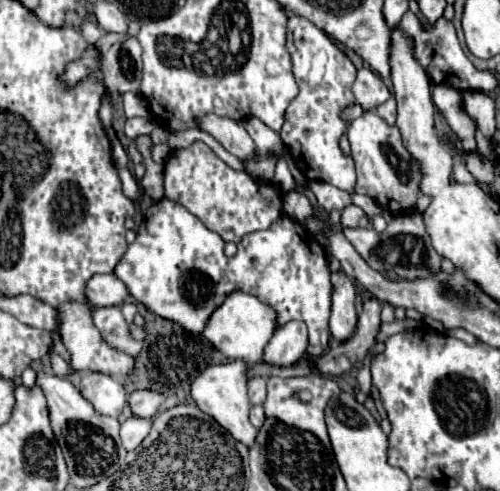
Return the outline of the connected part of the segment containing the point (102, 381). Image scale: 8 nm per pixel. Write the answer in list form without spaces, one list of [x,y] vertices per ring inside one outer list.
[[[90,371],[84,373],[80,383],[80,393],[94,405],[96,411],[102,415],[118,417],[126,405],[126,391],[124,385],[118,383],[108,373]]]

